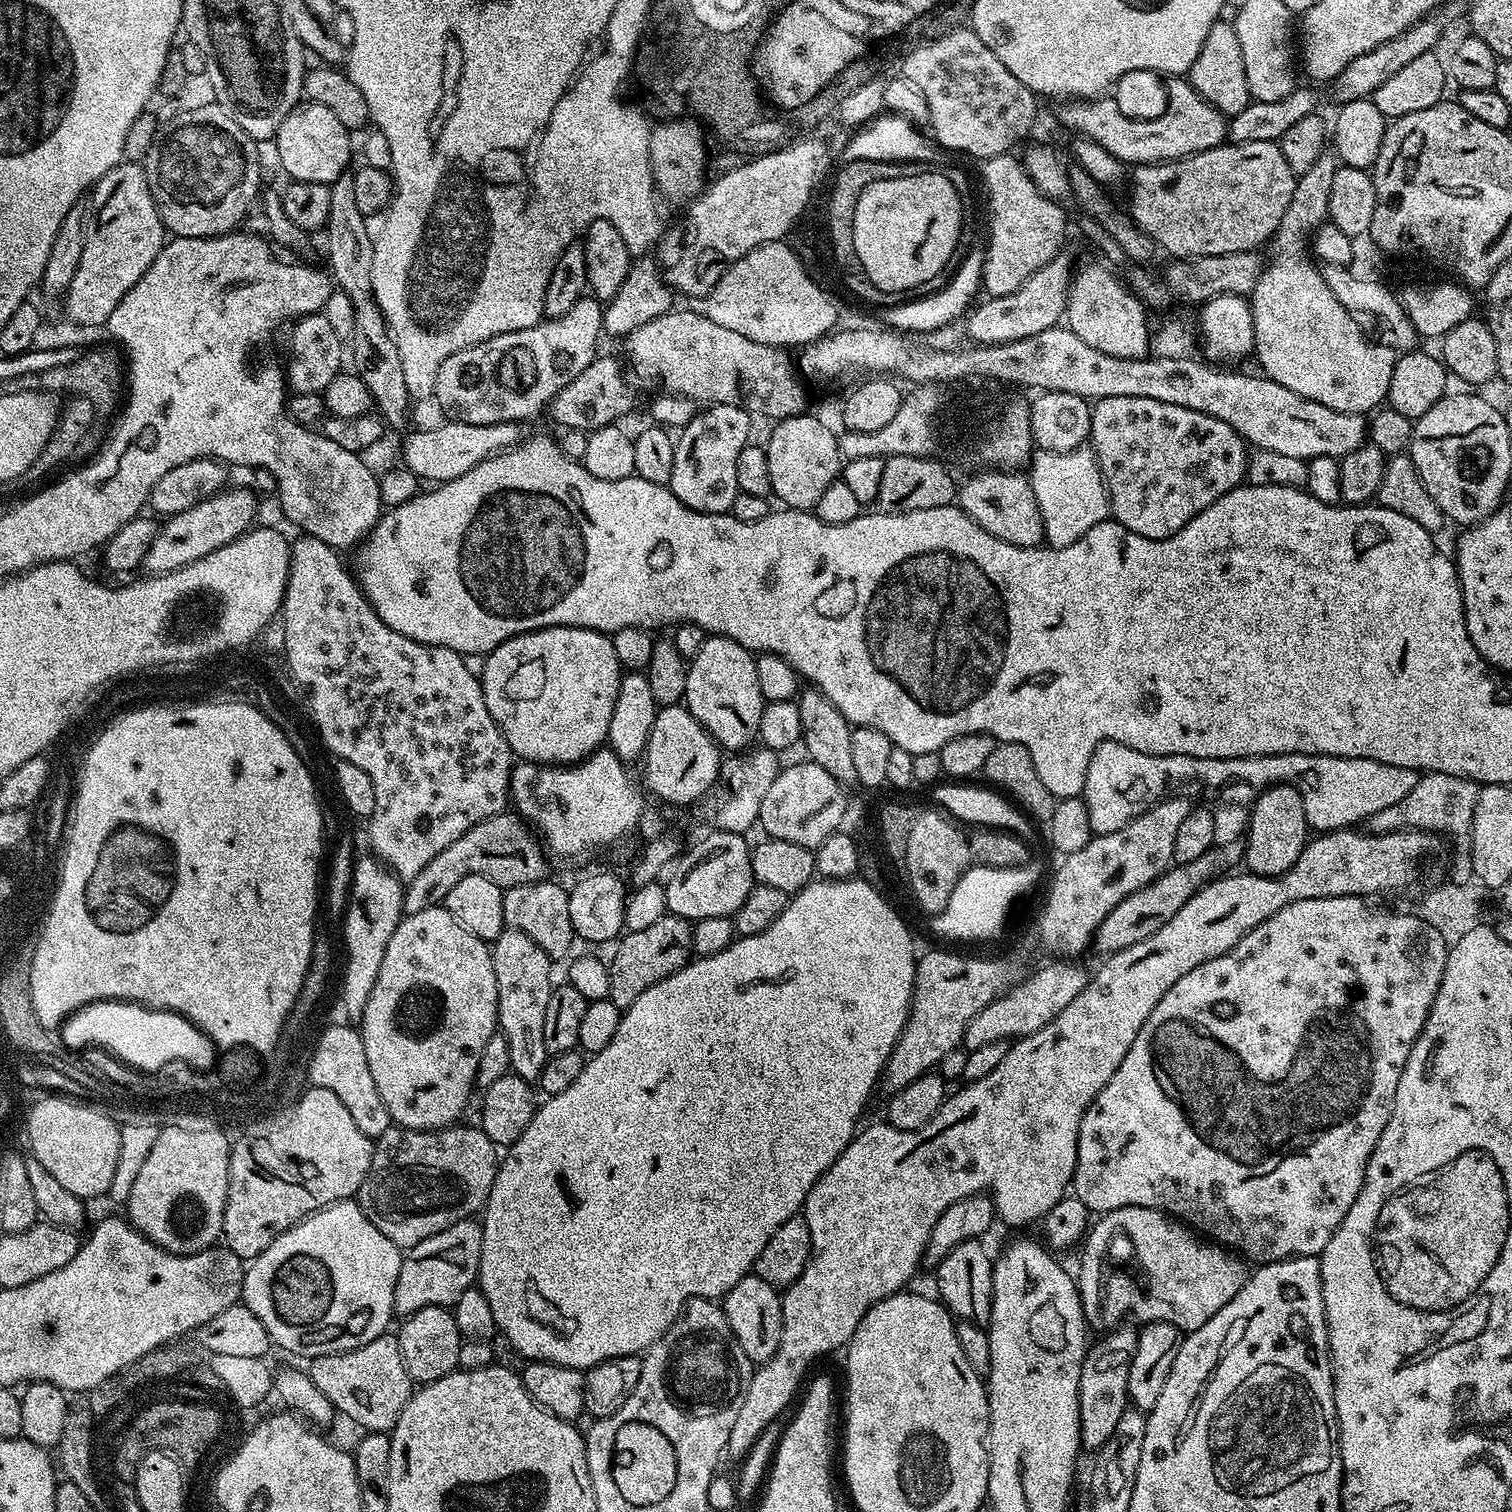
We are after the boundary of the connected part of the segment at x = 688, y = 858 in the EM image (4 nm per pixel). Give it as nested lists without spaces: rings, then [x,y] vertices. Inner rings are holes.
[[[709,831],[688,853],[675,861],[672,877],[664,884],[668,912],[683,920],[695,922],[702,918],[735,917],[754,886],[752,848],[741,833]]]

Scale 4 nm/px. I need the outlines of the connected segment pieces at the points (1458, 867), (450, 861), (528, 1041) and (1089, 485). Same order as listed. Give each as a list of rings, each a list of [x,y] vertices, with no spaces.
[[[1431,772],[1425,773],[1421,775],[1420,780],[1418,783],[1415,784],[1414,789],[1410,790],[1410,793],[1406,794],[1406,797],[1400,799],[1399,802],[1394,802],[1393,806],[1388,806],[1383,810],[1380,810],[1377,814],[1374,814],[1370,817],[1368,821],[1368,828],[1371,833],[1378,833],[1378,832],[1397,832],[1397,831],[1428,831],[1428,832],[1435,832],[1437,834],[1441,834],[1447,836],[1446,834],[1450,834],[1451,838],[1456,841],[1456,848],[1454,844],[1454,849],[1451,851],[1449,855],[1449,865],[1446,869],[1446,876],[1447,879],[1454,883],[1463,883],[1473,875],[1473,856],[1472,856],[1472,822],[1473,822],[1473,814],[1474,814],[1474,806],[1477,805],[1477,798],[1478,794],[1480,793],[1481,785],[1477,784],[1475,780],[1469,779],[1467,776],[1462,776],[1461,774],[1458,775],[1450,775],[1450,774],[1442,774],[1441,772]]]
[[[505,810],[486,818],[462,834],[457,841],[442,850],[414,879],[407,883],[404,891],[404,913],[412,915],[424,909],[437,907],[466,876],[490,878],[501,888],[522,886],[538,882],[549,875],[546,848],[538,839],[527,820],[515,811]]]
[[[505,927],[504,933],[491,945],[494,978],[498,982],[498,1030],[510,1046],[511,1071],[529,1082],[539,1081],[542,1066],[548,1060],[546,1042],[542,1042],[542,1025],[546,1019],[546,1005],[554,987],[553,961],[526,934]]]
[[[1087,447],[1075,448],[1073,452],[1037,451],[1030,461],[1030,479],[1038,510],[1042,514],[1045,541],[1053,548],[1065,548],[1086,530],[1109,519],[1108,490],[1096,461],[1096,455]]]

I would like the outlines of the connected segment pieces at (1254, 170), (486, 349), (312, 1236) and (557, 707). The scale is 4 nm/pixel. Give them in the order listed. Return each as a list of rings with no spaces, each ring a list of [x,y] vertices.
[[[1277,141],[1245,144],[1225,142],[1219,148],[1211,148],[1181,160],[1133,167],[1127,185],[1126,211],[1136,227],[1163,251],[1165,248],[1172,258],[1250,252],[1259,249],[1259,244],[1267,245],[1275,237],[1282,214],[1286,214],[1286,206],[1290,206],[1297,179],[1297,173],[1290,170]]]
[[[581,298],[561,316],[541,319],[539,324],[517,332],[503,332],[492,336],[482,343],[456,351],[442,362],[435,375],[433,399],[437,400],[441,410],[449,421],[468,425],[494,425],[503,423],[521,423],[536,417],[590,362],[596,359],[596,343],[602,337],[604,314],[601,301],[595,298]]]
[[[355,1199],[339,1200],[336,1204],[330,1204],[327,1208],[321,1208],[320,1211],[304,1217],[294,1227],[279,1232],[274,1238],[274,1242],[270,1242],[270,1246],[266,1246],[266,1250],[262,1250],[262,1254],[253,1258],[247,1265],[244,1274],[242,1302],[251,1310],[254,1318],[258,1318],[258,1322],[262,1322],[262,1326],[266,1326],[269,1341],[275,1347],[277,1344],[284,1352],[293,1352],[296,1356],[308,1356],[307,1358],[329,1356],[331,1352],[349,1352],[364,1344],[374,1342],[374,1338],[385,1335],[389,1331],[388,1323],[391,1322],[392,1316],[394,1317],[394,1290],[398,1282],[401,1259],[401,1248],[394,1242],[390,1242],[390,1238],[386,1238],[386,1234],[382,1234],[382,1230],[378,1230],[378,1226],[374,1226],[374,1222],[370,1222],[370,1218],[366,1218],[366,1214],[360,1209],[359,1203]]]
[[[539,628],[537,632],[524,632],[521,636],[511,636],[492,652],[487,653],[484,675],[479,678],[484,691],[486,710],[490,710],[490,718],[500,727],[500,733],[506,738],[513,757],[524,762],[541,766],[567,766],[579,764],[592,755],[608,739],[610,730],[610,714],[614,714],[614,702],[618,698],[618,686],[622,675],[622,665],[618,662],[618,654],[614,654],[611,635],[595,632],[589,628]]]

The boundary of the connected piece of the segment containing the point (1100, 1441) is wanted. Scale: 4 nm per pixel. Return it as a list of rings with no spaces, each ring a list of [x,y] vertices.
[[[1117,1326],[1105,1331],[1096,1345],[1084,1353],[1080,1381],[1078,1382],[1078,1402],[1080,1403],[1080,1443],[1085,1449],[1098,1450],[1114,1434],[1118,1418],[1129,1411],[1128,1383],[1130,1382],[1130,1362],[1134,1362],[1134,1350],[1138,1346],[1139,1331],[1134,1327]]]

